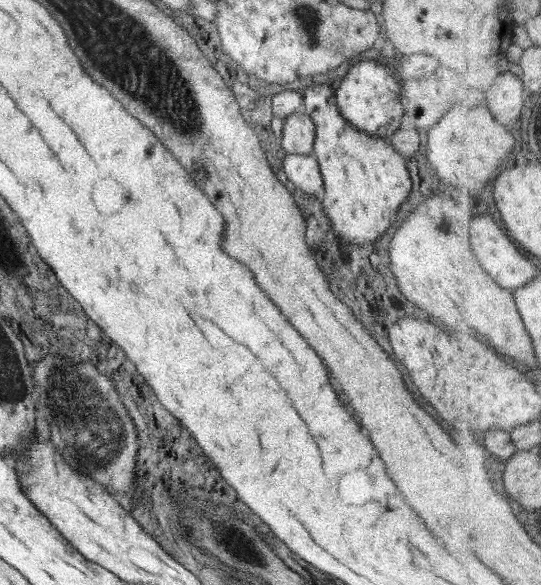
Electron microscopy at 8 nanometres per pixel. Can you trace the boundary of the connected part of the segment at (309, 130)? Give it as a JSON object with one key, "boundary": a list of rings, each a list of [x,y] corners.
{"boundary":[[[303,110],[284,119],[281,146],[286,154],[308,155],[315,141],[314,121]]]}

